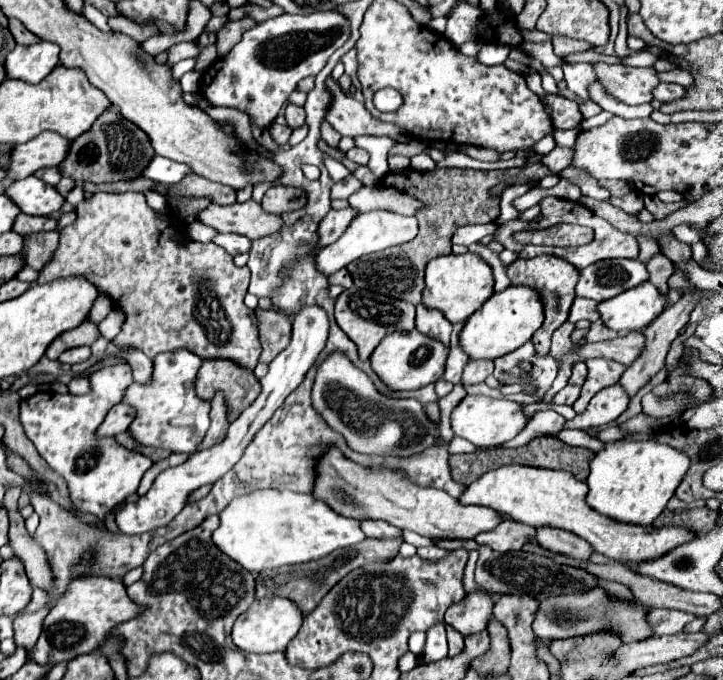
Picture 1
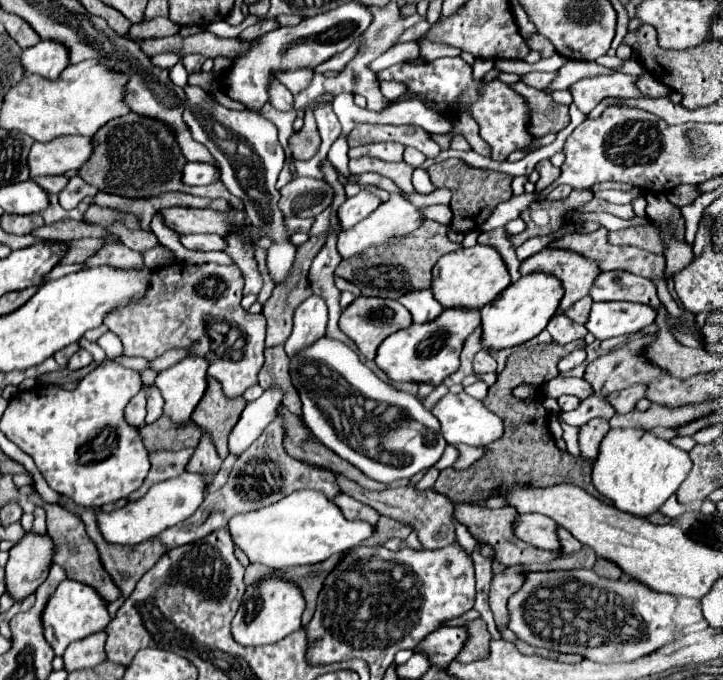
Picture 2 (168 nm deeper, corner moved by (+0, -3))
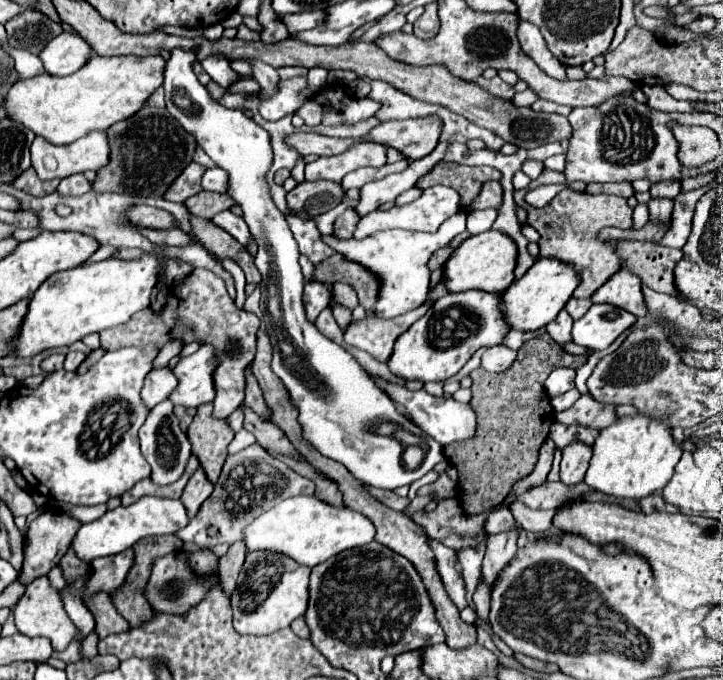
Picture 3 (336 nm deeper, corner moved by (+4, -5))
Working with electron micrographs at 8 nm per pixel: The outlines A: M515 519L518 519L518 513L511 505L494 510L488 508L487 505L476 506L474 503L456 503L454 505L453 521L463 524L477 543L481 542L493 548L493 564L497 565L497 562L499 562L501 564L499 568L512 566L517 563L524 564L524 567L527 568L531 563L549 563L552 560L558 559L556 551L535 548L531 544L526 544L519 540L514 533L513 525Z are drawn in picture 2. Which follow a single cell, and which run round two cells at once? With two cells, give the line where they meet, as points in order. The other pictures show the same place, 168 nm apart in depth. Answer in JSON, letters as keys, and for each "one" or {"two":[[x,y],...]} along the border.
{"A":"one"}

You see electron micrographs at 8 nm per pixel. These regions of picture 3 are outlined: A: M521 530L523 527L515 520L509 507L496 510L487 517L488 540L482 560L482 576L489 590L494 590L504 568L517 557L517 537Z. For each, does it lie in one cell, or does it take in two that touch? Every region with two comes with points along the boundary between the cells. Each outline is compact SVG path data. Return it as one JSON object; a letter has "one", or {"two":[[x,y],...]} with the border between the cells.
{"A":{"two":[[518,532],[516,530],[509,530],[488,535]]}}

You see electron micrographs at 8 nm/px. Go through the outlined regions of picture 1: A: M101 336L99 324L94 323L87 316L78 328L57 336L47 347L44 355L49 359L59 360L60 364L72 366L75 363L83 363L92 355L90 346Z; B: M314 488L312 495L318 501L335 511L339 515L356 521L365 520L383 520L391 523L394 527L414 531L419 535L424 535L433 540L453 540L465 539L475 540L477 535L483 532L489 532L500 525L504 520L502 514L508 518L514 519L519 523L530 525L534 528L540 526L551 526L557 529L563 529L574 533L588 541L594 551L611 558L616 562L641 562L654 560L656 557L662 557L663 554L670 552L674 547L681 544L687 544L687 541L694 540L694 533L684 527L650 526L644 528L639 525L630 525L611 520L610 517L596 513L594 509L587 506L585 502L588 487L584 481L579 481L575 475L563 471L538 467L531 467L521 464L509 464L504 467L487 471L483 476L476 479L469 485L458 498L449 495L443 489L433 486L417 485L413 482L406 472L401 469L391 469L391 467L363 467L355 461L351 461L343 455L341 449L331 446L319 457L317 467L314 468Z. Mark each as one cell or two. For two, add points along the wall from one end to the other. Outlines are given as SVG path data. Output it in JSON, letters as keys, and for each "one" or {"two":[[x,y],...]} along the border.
{"A":{"two":[[89,346],[81,345],[67,348],[58,359]]},"B":{"two":[[458,498],[462,504],[477,504],[494,508],[501,514]]}}

